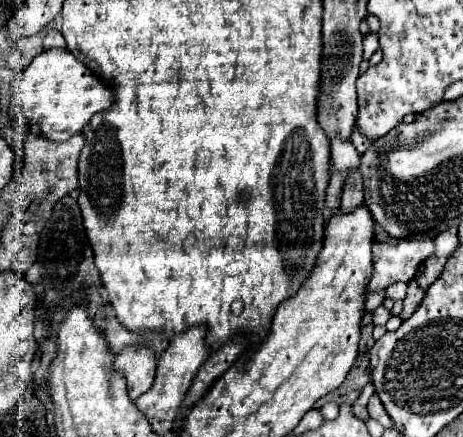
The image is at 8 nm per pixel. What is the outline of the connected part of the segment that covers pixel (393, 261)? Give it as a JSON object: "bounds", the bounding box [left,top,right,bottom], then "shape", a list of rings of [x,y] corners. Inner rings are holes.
{"bounds":[368,242,434,292],"shape":[[[374,242],[374,270],[368,292],[384,290],[394,282],[410,282],[424,260],[434,256],[432,242],[402,242],[398,246],[382,246]]]}

